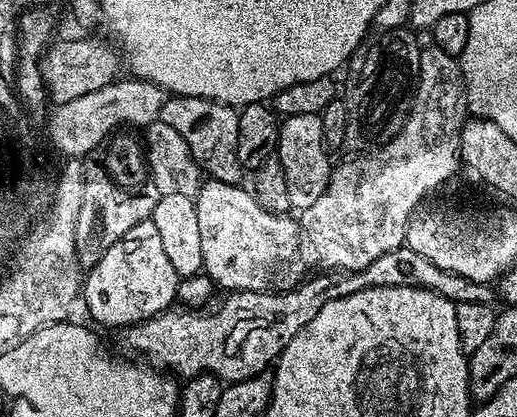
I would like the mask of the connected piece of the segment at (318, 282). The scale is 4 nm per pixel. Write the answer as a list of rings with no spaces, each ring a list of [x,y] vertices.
[[[406,243],[381,255],[381,259],[373,259],[373,263],[364,269],[329,269],[320,274],[320,277],[308,276],[286,293],[228,292],[219,309],[212,313],[172,307],[147,321],[126,326],[122,330],[123,345],[131,353],[140,353],[148,366],[168,374],[176,373],[171,374],[176,378],[190,379],[202,373],[211,373],[220,381],[230,383],[256,377],[274,366],[289,339],[293,339],[293,335],[297,335],[297,331],[301,331],[301,327],[305,327],[305,323],[309,323],[309,319],[313,319],[325,303],[345,299],[369,287],[421,287],[456,305],[491,305],[497,297],[496,290],[488,282],[465,279],[465,275],[445,271],[437,267],[437,263],[429,263],[425,255],[417,255],[417,251],[410,249]]]

